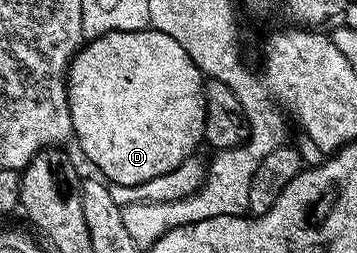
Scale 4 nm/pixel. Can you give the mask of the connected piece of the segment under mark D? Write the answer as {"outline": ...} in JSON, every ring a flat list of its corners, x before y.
{"outline":[[151,28,110,32,85,41,68,65,68,103,74,142,114,185,138,185,173,172,197,153,204,142,206,124,205,77,186,56,186,48]]}

